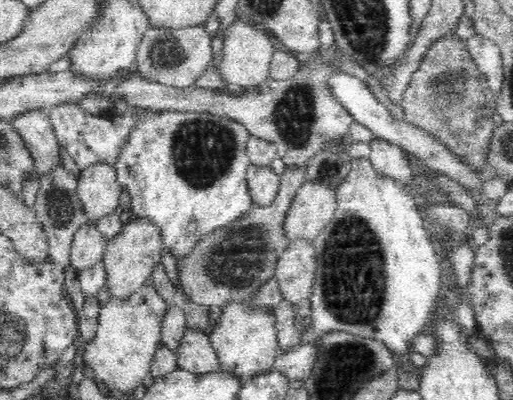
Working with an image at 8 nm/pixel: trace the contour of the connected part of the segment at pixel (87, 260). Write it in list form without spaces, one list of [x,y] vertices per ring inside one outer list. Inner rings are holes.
[[[88,223],[76,230],[71,246],[71,264],[82,271],[103,260],[107,238],[93,223]]]

